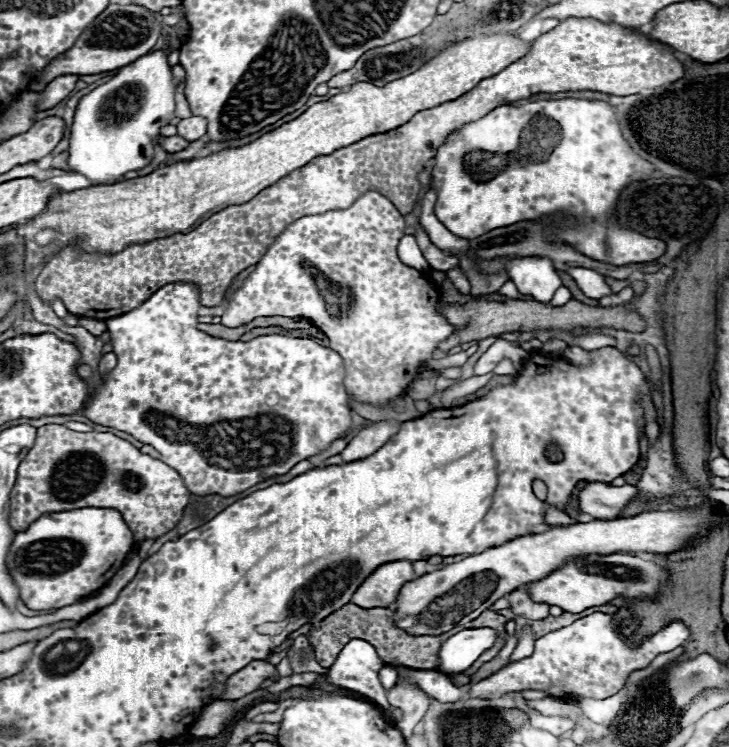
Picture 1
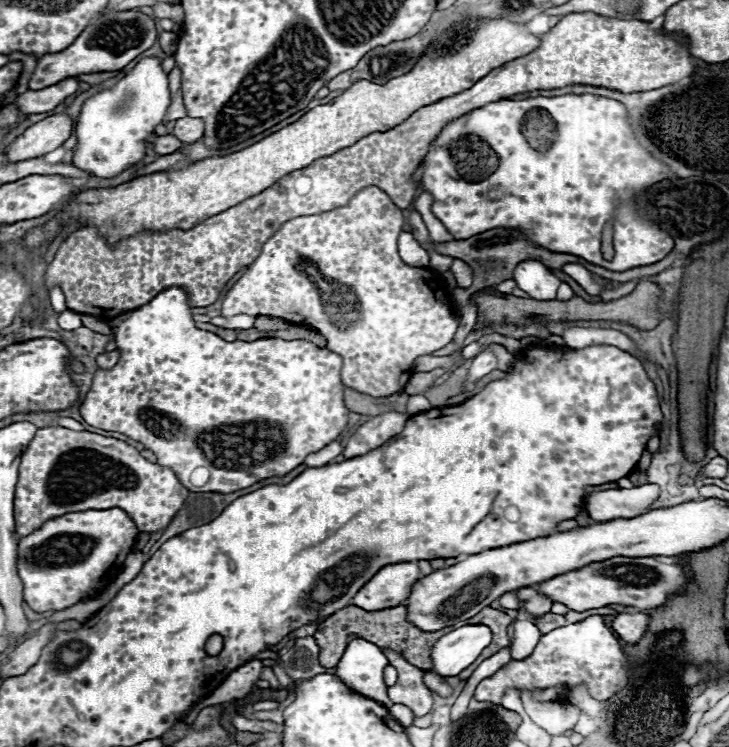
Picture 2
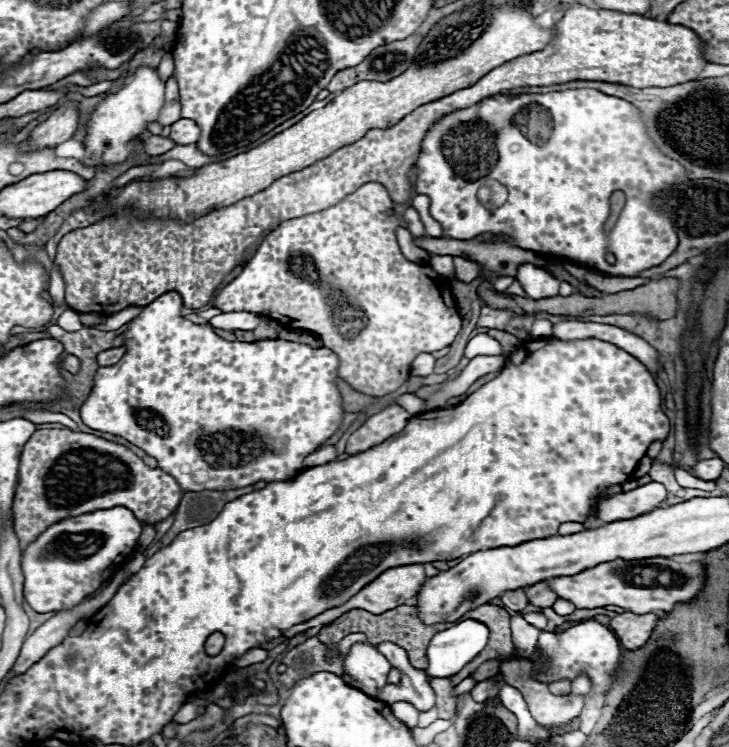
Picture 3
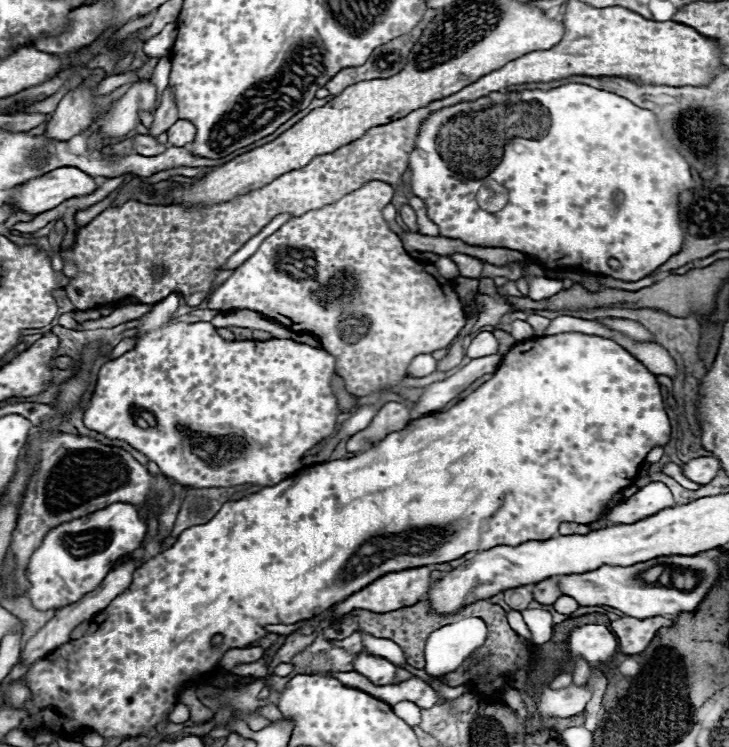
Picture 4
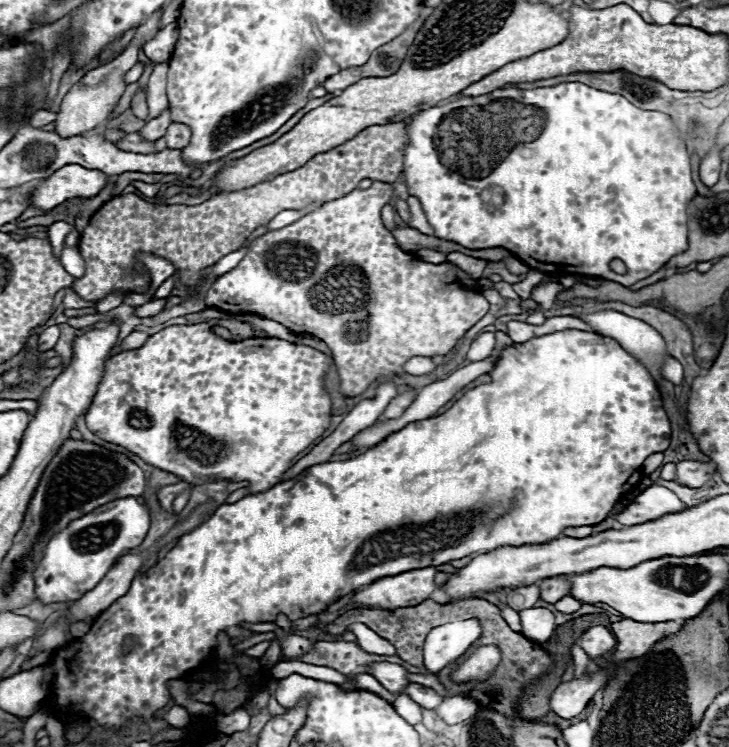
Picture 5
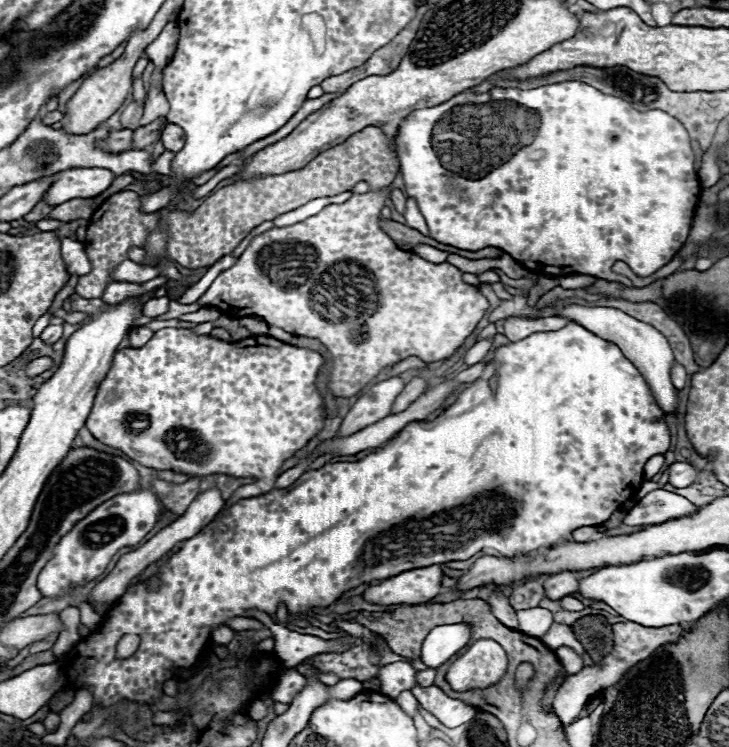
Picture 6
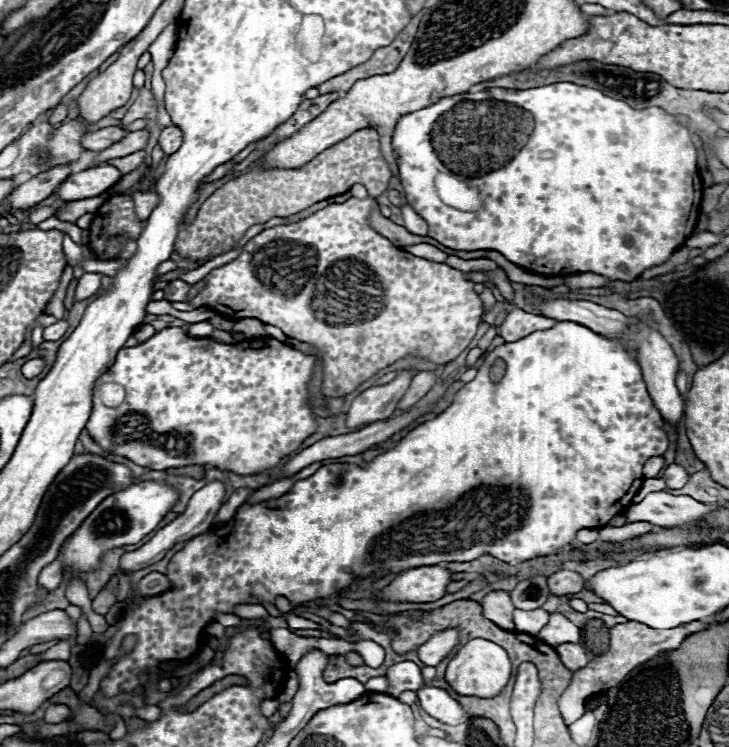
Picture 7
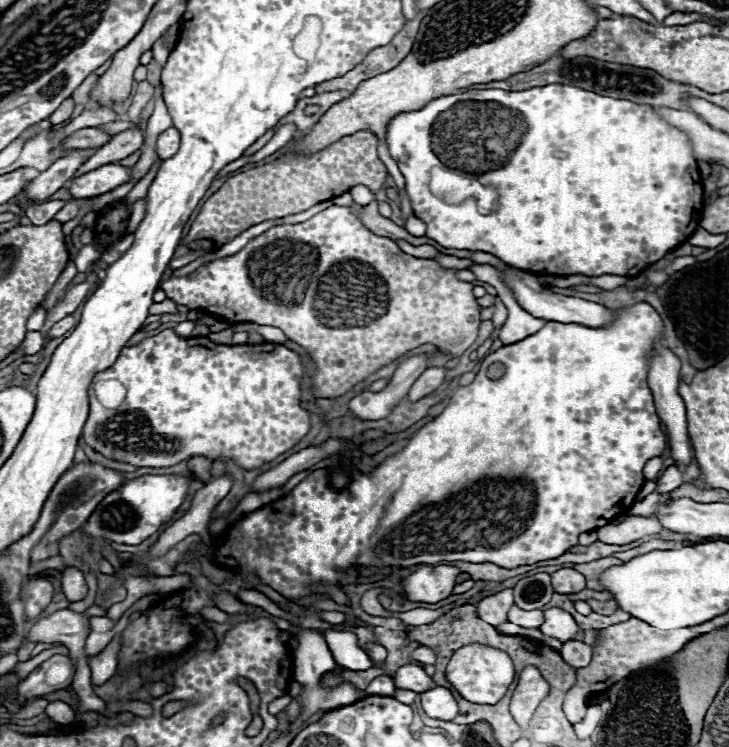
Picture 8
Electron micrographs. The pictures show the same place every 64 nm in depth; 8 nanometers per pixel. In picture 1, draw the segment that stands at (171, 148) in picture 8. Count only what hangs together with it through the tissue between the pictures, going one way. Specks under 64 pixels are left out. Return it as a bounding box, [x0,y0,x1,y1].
[176,116,206,142]

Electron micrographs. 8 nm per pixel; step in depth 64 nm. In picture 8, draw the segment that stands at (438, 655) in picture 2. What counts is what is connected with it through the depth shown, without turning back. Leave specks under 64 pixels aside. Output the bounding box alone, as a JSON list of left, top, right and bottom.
[410,646,436,664]

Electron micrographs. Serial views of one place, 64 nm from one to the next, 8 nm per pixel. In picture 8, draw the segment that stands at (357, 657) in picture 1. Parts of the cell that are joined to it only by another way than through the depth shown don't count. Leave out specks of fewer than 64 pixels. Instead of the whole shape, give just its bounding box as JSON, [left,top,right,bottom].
[394,664,434,694]

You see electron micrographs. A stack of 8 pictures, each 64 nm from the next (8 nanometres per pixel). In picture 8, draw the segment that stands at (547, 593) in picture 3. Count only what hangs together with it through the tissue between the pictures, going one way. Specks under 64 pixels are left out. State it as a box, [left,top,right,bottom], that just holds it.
[552,568,586,594]

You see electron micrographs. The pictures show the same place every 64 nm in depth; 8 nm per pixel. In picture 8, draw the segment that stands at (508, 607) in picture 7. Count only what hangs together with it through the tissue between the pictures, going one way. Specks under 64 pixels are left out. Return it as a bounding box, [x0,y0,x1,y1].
[476,588,514,626]

